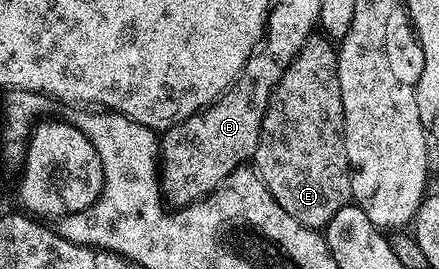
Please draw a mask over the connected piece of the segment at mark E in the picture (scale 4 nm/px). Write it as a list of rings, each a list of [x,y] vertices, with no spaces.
[[[314,34],[299,54],[289,63],[283,78],[275,86],[263,114],[263,126],[255,154],[251,161],[259,178],[271,190],[275,202],[308,228],[324,229],[344,204],[352,201],[351,174],[345,145],[345,119],[343,118],[343,94],[339,94],[339,66],[334,41],[324,34]]]

